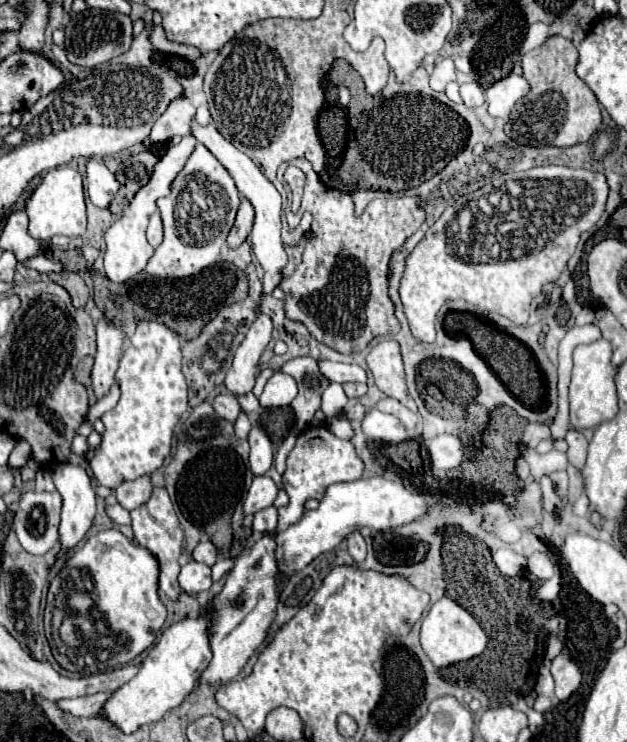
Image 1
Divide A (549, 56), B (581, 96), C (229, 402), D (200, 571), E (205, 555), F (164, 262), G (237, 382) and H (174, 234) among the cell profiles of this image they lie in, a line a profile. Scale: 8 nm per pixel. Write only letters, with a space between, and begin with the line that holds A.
A B
C
D
E
F H
G

